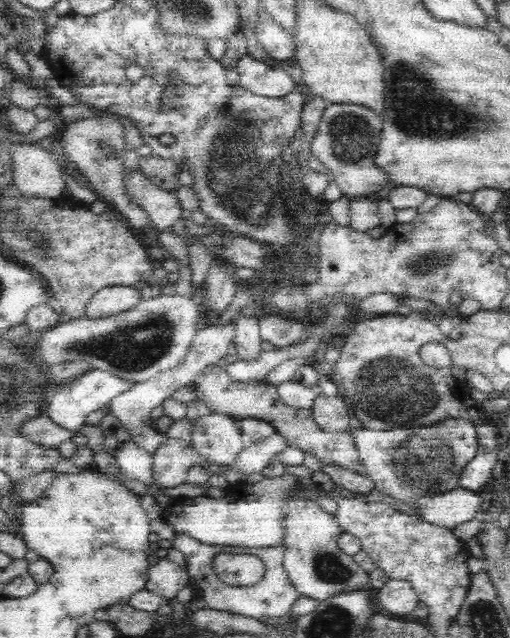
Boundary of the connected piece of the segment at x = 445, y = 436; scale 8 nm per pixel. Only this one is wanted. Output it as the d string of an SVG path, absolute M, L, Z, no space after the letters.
M448 417L432 427L388 431L362 427L352 434L364 475L374 482L375 489L411 507L421 497L458 488L461 471L480 451L474 423L467 419Z

